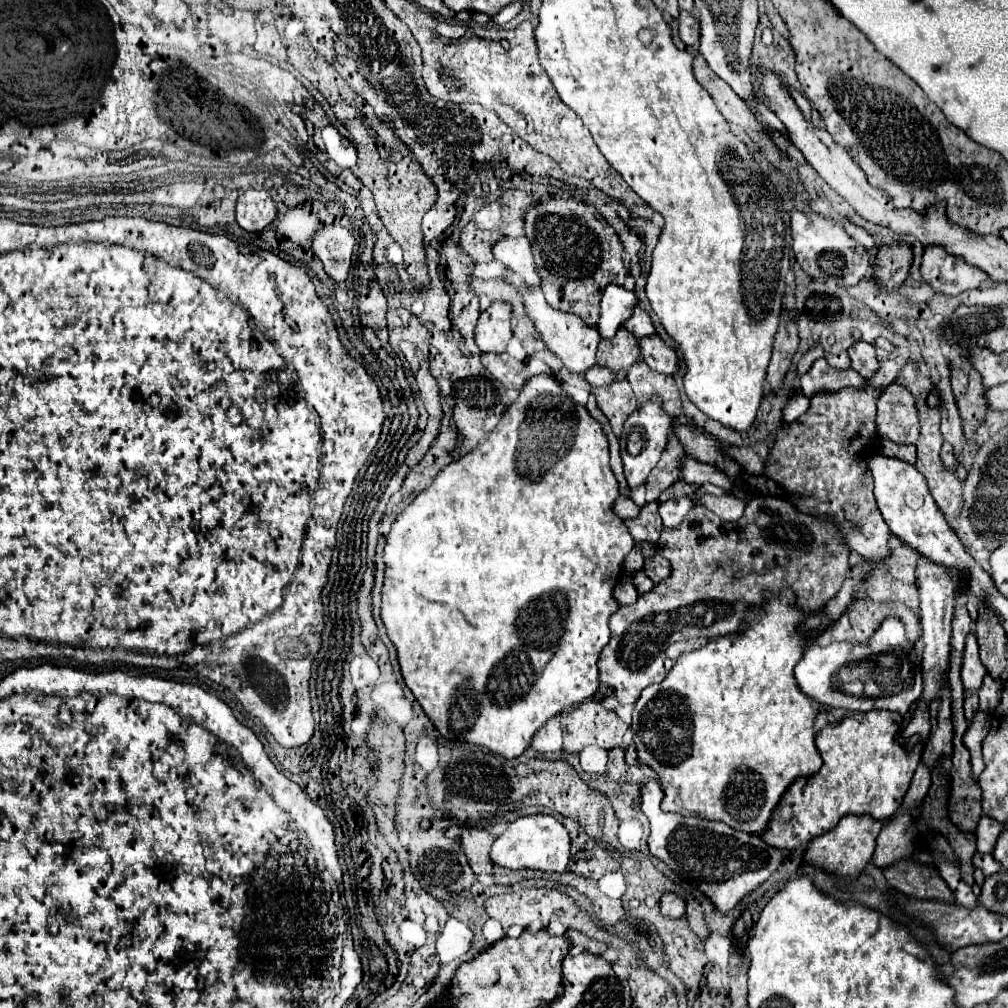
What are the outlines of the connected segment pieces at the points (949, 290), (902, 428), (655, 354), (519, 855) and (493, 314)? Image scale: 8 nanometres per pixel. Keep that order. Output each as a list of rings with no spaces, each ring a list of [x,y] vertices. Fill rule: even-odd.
[[[928,246],[922,260],[922,278],[936,292],[946,296],[958,296],[966,290],[978,288],[988,274],[978,266],[970,266],[964,258],[948,254],[942,246]]]
[[[890,384],[878,398],[878,434],[898,444],[914,444],[920,436],[916,398],[900,384]]]
[[[658,336],[640,338],[640,350],[644,362],[662,374],[676,374],[678,372],[678,356],[676,352],[666,346]]]
[[[548,814],[524,816],[508,824],[506,832],[492,846],[492,862],[518,870],[518,868],[534,868],[546,872],[564,872],[570,860],[570,834],[568,830]]]
[[[496,300],[488,310],[480,312],[474,328],[474,340],[482,352],[504,352],[512,338],[512,304]]]

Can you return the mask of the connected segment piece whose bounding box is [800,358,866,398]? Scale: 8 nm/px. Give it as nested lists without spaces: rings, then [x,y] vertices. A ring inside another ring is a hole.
[[[826,358],[816,360],[812,370],[800,378],[800,386],[802,386],[804,394],[808,394],[808,398],[812,398],[818,392],[836,392],[836,390],[848,388],[848,386],[864,388],[864,382],[866,382],[866,378],[862,378],[856,370],[832,368],[826,362]]]

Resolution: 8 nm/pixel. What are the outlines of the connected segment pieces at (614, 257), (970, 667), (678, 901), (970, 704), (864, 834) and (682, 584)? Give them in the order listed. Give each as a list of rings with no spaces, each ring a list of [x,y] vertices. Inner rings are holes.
[[[552,198],[550,202],[536,204],[526,212],[524,218],[524,228],[526,228],[526,238],[532,244],[534,260],[542,276],[542,292],[548,300],[548,304],[556,310],[562,312],[572,312],[580,316],[586,324],[596,324],[600,316],[600,294],[604,286],[608,284],[624,284],[624,278],[628,274],[622,254],[624,246],[616,234],[616,230],[604,220],[604,216],[590,204],[584,204],[576,198]]]
[[[976,632],[968,634],[966,640],[966,650],[964,650],[964,660],[962,660],[962,682],[968,692],[976,692],[982,684],[986,670],[984,664],[980,662],[980,652],[978,652],[978,638]]]
[[[664,892],[662,902],[660,902],[660,910],[662,910],[662,914],[666,914],[666,916],[680,918],[680,916],[684,916],[684,912],[686,912],[686,900],[684,900],[680,894]]]
[[[964,694],[964,716],[970,720],[978,710],[978,694]]]
[[[850,814],[844,820],[840,820],[834,830],[830,830],[830,832],[818,836],[816,840],[812,840],[812,846],[806,850],[804,860],[820,866],[824,870],[836,872],[842,878],[856,876],[870,862],[874,848],[876,848],[876,838],[878,838],[882,826],[884,826],[882,820],[868,818],[868,814]]]
[[[758,496],[746,504],[744,516],[736,522],[722,522],[714,512],[704,506],[694,506],[684,522],[676,530],[662,530],[658,552],[670,560],[672,574],[648,594],[642,594],[634,606],[622,606],[610,618],[612,638],[600,656],[600,692],[604,696],[614,696],[620,706],[634,704],[640,692],[666,676],[664,652],[666,648],[684,638],[718,638],[738,630],[740,620],[744,620],[744,608],[762,604],[764,590],[778,592],[782,588],[792,588],[798,596],[798,604],[814,612],[822,608],[840,590],[850,564],[850,550],[844,546],[842,534],[832,522],[798,512],[790,502],[774,496]]]

